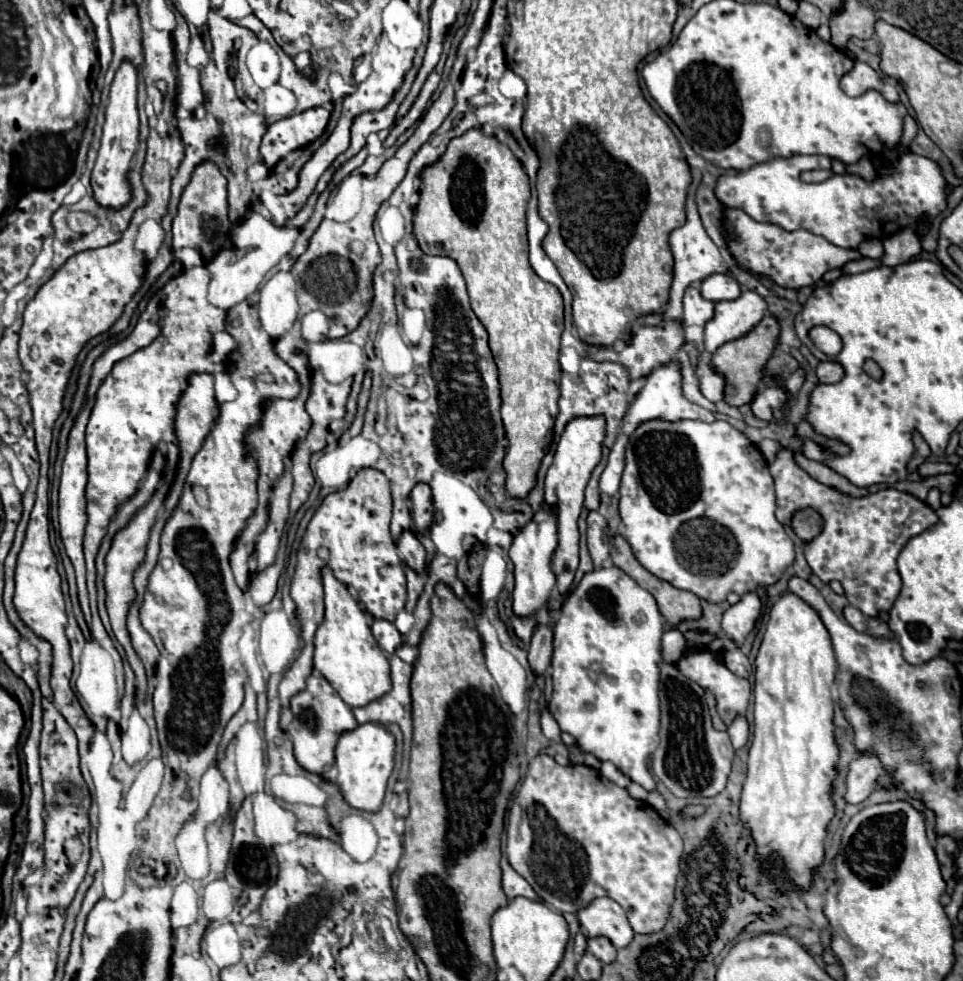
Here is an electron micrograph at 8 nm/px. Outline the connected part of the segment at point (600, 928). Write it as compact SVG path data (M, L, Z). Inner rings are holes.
M609 897L595 899L577 911L577 919L587 931L587 937L607 937L617 949L627 947L635 935L625 911L621 911L621 905L613 903Z

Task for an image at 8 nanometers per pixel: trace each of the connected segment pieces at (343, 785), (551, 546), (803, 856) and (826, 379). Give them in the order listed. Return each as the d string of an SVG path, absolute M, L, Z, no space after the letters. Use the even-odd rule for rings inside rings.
M367 723L341 735L335 747L335 765L339 771L335 785L339 787L339 793L349 807L367 813L375 813L381 809L387 779L393 771L393 755L395 755L395 739L391 733L385 731L385 727Z
M541 509L513 539L513 545L509 549L509 557L513 561L513 575L515 575L515 589L513 589L513 613L517 617L531 617L541 607L547 605L555 579L553 571L549 567L553 551L557 547L557 517L555 511Z
M793 593L779 597L769 613L767 631L755 659L755 729L753 743L749 747L747 779L741 795L741 819L753 833L759 855L781 855L793 883L805 889L813 883L813 869L823 861L825 829L833 817L831 781L835 777L835 763L839 755L831 723L831 687L835 683L835 671L837 661L829 633L813 607L797 599Z
M827 361L827 363L817 365L819 383L837 383L837 381L841 381L841 377L843 377L843 371L841 371L839 363Z

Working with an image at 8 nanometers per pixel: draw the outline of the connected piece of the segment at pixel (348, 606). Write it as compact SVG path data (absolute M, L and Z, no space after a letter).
M329 567L321 571L321 577L325 587L325 619L315 633L313 667L333 685L333 689L349 707L363 707L391 691L389 661L373 639L365 611L357 601L353 601L347 587L335 579Z

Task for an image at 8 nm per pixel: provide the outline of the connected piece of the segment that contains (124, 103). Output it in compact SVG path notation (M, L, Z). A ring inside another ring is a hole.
M123 61L113 77L109 103L105 111L105 125L99 155L95 167L91 171L91 187L93 199L107 209L123 209L131 201L131 185L129 185L129 171L131 159L135 157L139 147L139 113L137 113L137 69L133 63Z

